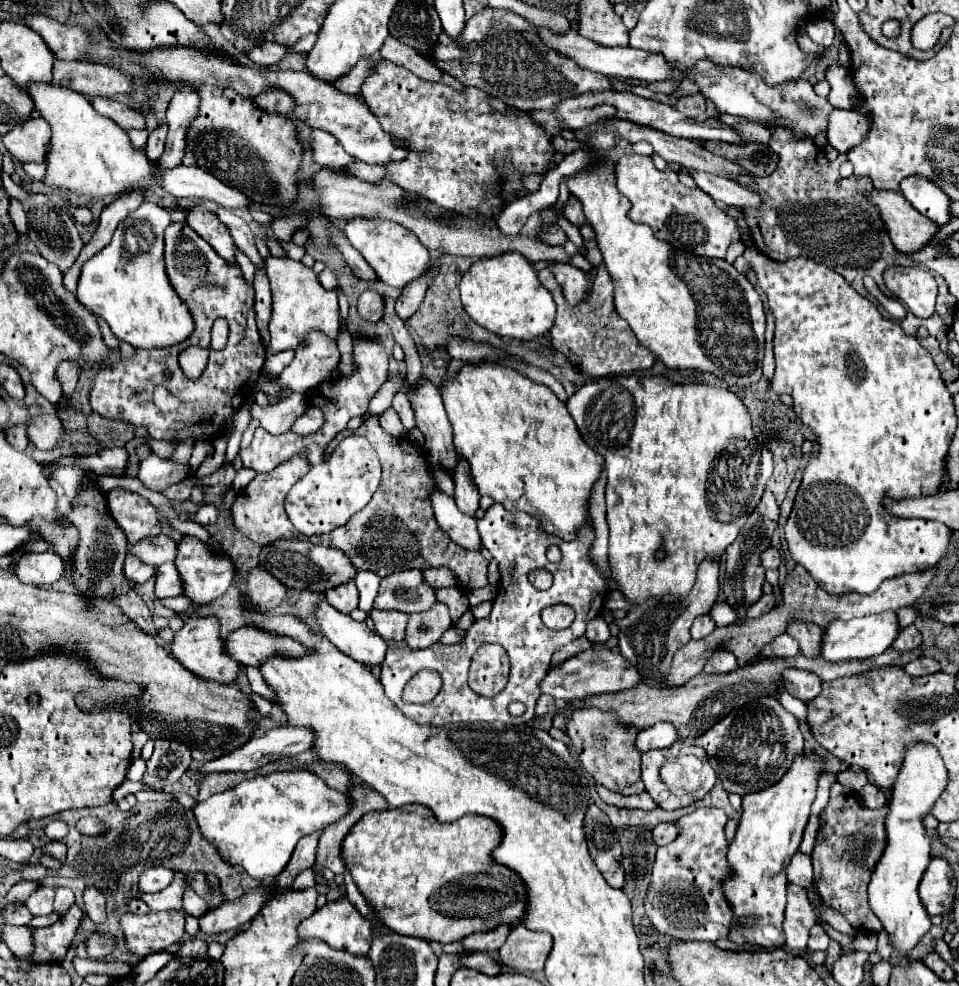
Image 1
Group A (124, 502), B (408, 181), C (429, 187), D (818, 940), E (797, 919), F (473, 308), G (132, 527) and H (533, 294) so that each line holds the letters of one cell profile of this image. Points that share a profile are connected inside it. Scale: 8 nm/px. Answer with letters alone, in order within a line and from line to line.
A G
B C
D
E
F H

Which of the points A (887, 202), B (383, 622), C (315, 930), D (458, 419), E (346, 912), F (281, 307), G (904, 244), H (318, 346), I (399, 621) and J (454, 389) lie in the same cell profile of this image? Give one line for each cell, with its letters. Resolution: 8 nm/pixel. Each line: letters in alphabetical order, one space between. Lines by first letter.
A G
B I
C E
D J
F
H

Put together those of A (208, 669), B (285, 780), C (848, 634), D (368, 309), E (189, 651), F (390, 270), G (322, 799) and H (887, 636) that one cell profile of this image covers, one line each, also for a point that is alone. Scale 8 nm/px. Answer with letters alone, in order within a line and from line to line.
A E
B G
C H
D
F

